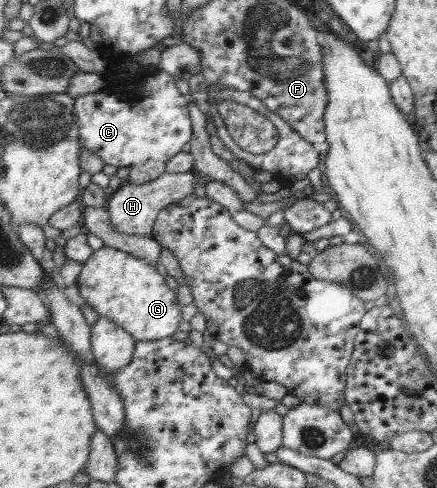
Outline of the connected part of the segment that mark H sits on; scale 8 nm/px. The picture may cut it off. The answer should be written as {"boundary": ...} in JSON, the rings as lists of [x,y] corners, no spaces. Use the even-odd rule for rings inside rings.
{"boundary":[[[194,170],[185,173],[163,172],[159,177],[143,184],[123,183],[106,201],[105,208],[113,229],[125,234],[151,236],[157,214],[169,204],[194,193],[199,175]]]}

